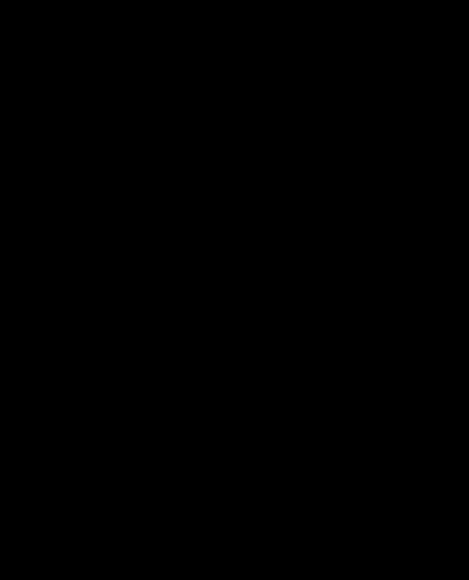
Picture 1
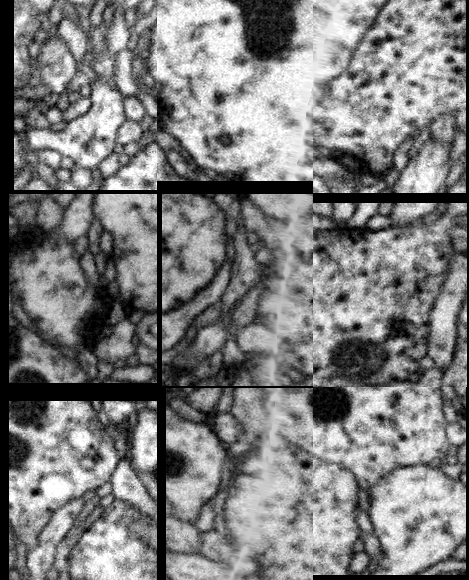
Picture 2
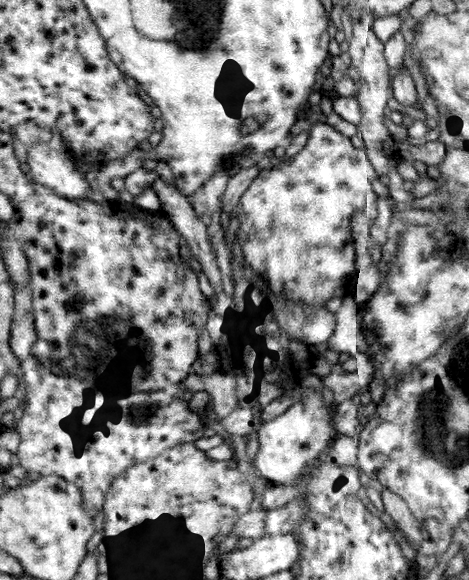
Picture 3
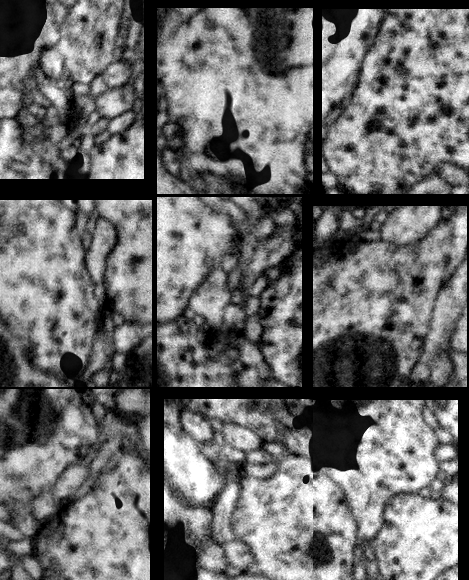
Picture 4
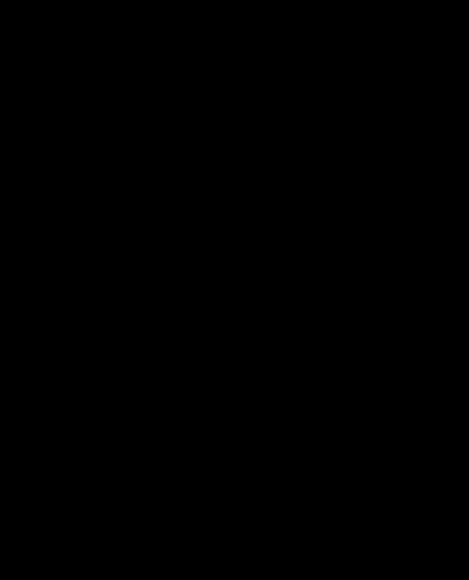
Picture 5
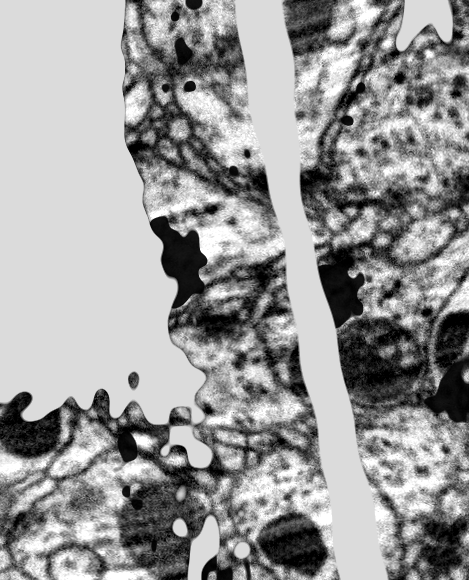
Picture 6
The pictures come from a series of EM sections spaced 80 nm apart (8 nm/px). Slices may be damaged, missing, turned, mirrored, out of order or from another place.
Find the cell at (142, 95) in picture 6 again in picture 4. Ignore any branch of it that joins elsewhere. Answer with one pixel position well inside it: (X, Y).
(110, 103)

